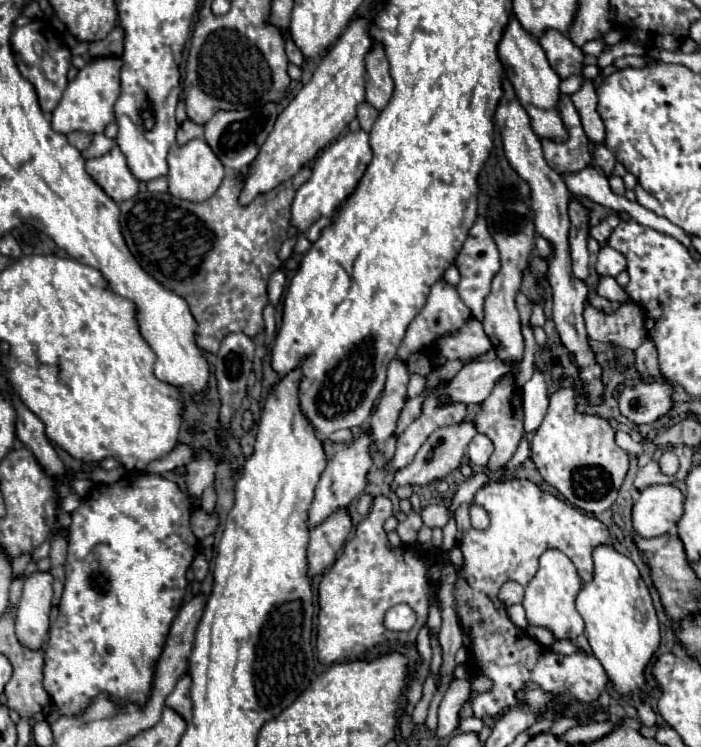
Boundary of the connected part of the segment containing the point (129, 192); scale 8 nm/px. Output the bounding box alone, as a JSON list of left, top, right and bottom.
[86,147,138,203]

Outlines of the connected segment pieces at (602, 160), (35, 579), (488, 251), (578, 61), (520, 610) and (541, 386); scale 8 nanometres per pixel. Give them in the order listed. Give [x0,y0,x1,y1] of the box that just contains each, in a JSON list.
[[594,145,616,175],[16,571,52,649],[456,215,500,317],[538,29,582,77],[508,605,528,629],[522,367,550,431]]

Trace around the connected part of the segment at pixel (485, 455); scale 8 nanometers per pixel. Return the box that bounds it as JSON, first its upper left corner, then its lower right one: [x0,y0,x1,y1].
[468,433,494,467]

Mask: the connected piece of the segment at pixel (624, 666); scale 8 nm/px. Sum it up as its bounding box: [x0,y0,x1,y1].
[576,545,660,693]

